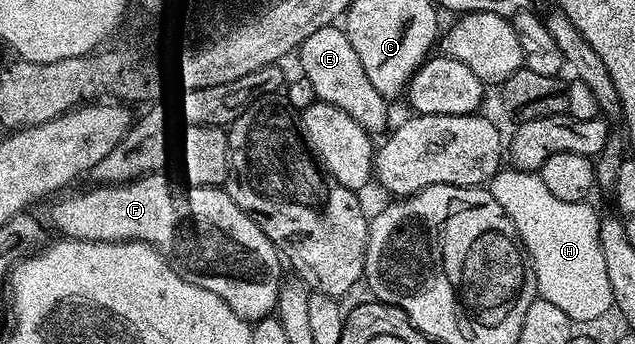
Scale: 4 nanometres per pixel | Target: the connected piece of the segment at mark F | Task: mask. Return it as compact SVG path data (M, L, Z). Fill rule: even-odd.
M156 173L129 183L91 185L88 191L72 190L67 193L72 195L56 198L47 215L52 225L64 231L62 234L69 239L80 239L86 243L148 243L181 278L193 285L201 285L201 289L209 289L209 293L217 293L217 297L221 297L233 313L248 321L268 318L279 306L279 291L285 278L284 260L279 248L269 241L258 222L240 209L232 192L230 195L223 191L227 189L222 186L192 187L182 182L174 183L165 176Z

